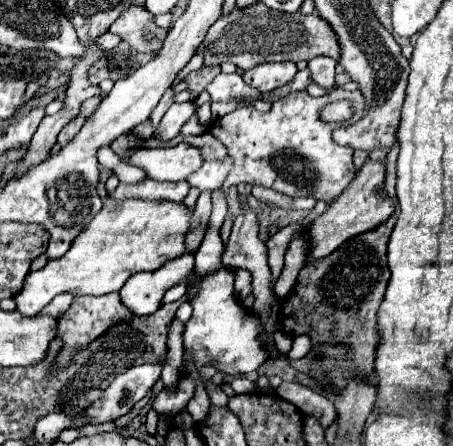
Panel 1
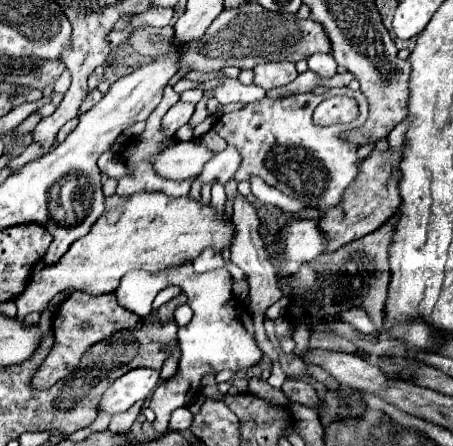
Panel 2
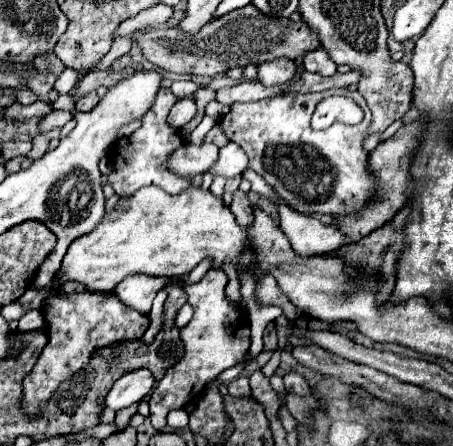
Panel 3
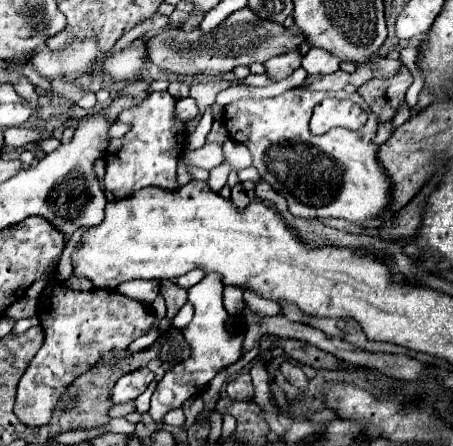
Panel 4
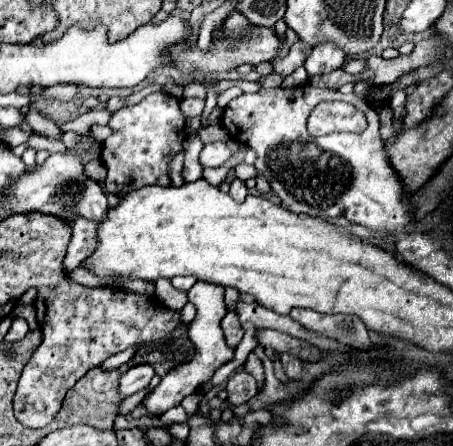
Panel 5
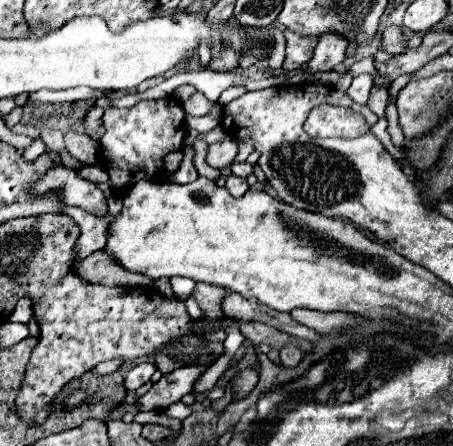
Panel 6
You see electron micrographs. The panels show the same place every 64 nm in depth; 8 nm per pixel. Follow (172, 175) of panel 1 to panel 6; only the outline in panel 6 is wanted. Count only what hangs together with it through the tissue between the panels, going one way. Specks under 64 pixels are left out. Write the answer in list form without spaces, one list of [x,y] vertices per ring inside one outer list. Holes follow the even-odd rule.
[[[226,138],[222,142],[214,142],[214,144],[208,146],[208,150],[206,150],[206,162],[212,168],[226,168],[226,166],[232,164],[236,152],[238,152],[236,140]]]

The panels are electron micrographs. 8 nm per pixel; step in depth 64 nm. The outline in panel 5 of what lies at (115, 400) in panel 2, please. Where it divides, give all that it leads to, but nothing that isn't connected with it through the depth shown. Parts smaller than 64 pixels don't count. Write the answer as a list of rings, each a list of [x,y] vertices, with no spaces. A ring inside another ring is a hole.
[[[140,364],[140,366],[130,368],[130,370],[120,378],[118,394],[120,394],[122,398],[126,398],[126,396],[130,396],[130,394],[134,394],[134,392],[144,390],[144,388],[150,384],[152,376],[154,376],[154,370],[152,370],[152,366],[148,366],[148,364]]]

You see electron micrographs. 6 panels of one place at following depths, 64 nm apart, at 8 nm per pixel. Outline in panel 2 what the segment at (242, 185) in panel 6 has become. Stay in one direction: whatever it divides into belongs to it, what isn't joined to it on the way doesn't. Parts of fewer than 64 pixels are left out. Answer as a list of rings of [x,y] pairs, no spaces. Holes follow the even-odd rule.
[[[236,196],[234,200],[234,216],[232,216],[232,224],[234,224],[234,240],[230,244],[230,260],[236,262],[236,266],[240,266],[244,270],[244,274],[250,278],[250,312],[253,314],[254,335],[258,347],[267,355],[272,362],[280,364],[280,349],[275,349],[267,337],[264,329],[264,312],[266,308],[270,308],[274,302],[278,302],[282,298],[282,292],[278,290],[276,284],[276,270],[272,268],[272,264],[268,262],[268,250],[266,250],[266,242],[262,240],[258,228],[260,228],[260,218],[256,208],[244,198],[244,196]]]

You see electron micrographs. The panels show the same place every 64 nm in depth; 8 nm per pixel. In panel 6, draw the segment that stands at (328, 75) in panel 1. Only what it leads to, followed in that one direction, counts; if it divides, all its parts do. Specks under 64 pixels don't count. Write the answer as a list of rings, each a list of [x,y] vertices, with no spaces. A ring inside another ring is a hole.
[[[324,34],[316,48],[314,48],[314,56],[312,60],[306,64],[308,70],[312,72],[330,72],[334,70],[334,66],[342,64],[346,60],[346,40],[340,40],[340,36],[336,34]]]

